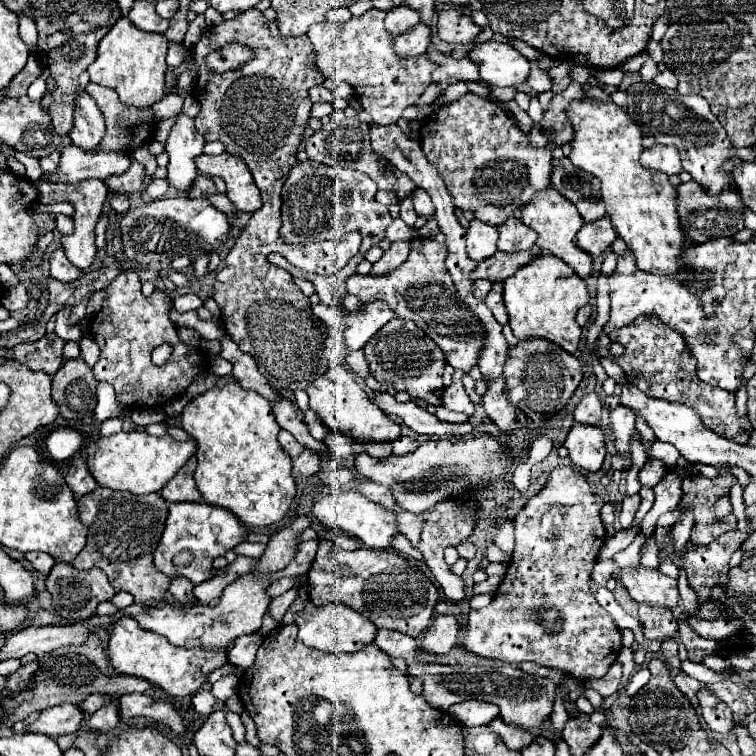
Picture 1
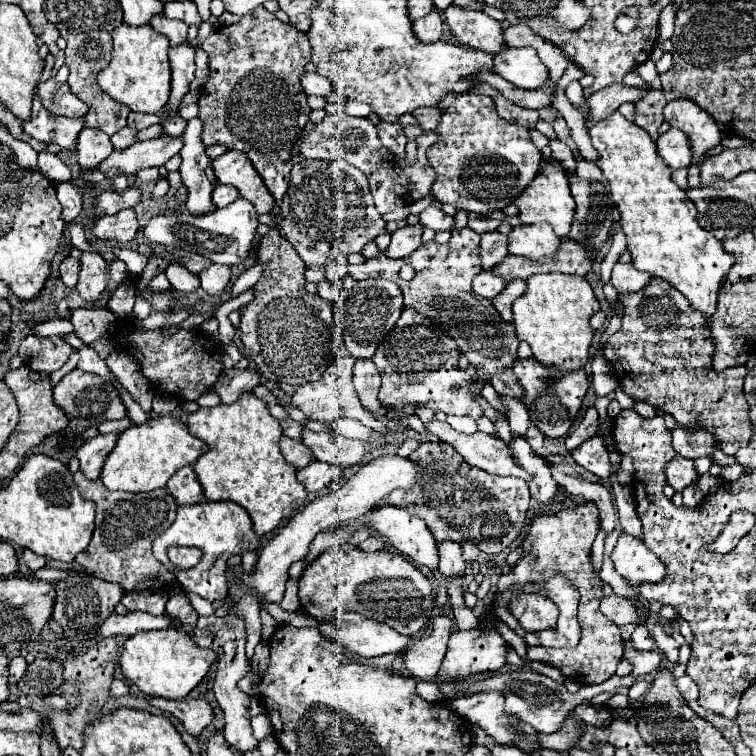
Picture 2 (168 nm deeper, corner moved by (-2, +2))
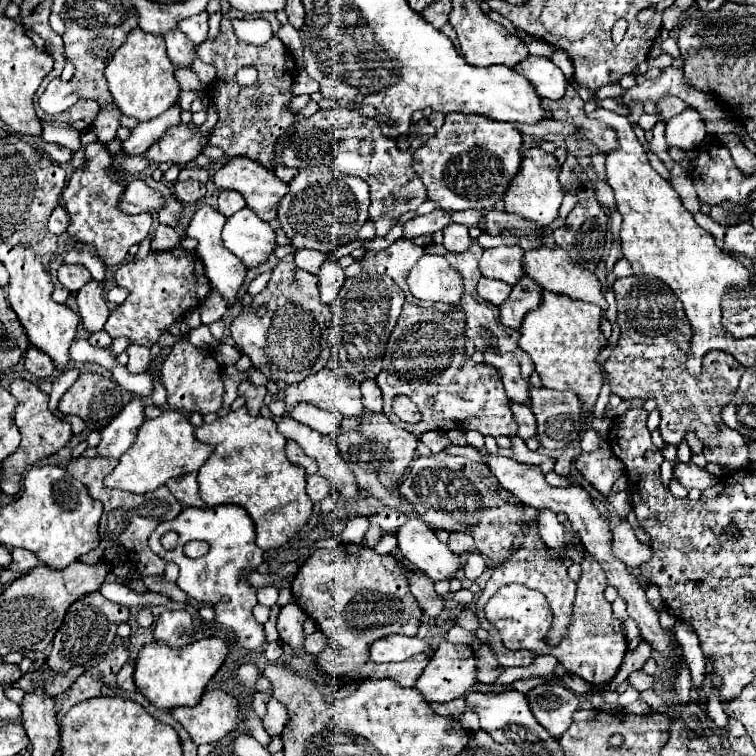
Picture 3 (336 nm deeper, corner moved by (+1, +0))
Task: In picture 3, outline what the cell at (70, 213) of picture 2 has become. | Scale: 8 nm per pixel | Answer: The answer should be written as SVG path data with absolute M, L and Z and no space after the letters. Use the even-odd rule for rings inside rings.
M58 207L58 209L50 215L50 231L52 231L54 235L62 235L62 233L68 229L68 225L70 225L70 217L68 217L66 209L64 209L64 207Z

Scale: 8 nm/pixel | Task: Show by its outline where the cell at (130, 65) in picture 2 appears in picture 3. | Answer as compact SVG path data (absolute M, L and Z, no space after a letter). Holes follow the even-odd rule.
M134 27L120 49L114 53L112 61L104 69L108 89L120 107L120 111L138 121L150 121L162 115L172 103L176 103L180 87L174 77L174 65L166 55L166 45L162 35L144 33L140 27Z

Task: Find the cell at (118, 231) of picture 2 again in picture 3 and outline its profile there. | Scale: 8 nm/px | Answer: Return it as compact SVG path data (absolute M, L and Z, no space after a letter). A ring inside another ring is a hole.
M102 141L88 143L84 147L84 153L86 153L86 163L82 167L74 169L66 189L62 193L66 211L72 219L68 233L72 237L76 237L76 241L80 241L80 243L94 245L98 251L98 257L106 265L116 265L126 257L128 249L134 243L142 243L142 239L146 239L152 217L150 217L150 213L132 215L116 209L116 201L120 199L124 187L118 185L116 181L112 181L108 175L108 165L112 159L110 159L108 147ZM86 177L88 177L88 187L86 187Z

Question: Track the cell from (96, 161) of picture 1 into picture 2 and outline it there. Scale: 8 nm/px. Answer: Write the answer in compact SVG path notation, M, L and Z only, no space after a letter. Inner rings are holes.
M161 135L149 141L137 141L125 151L113 151L111 157L103 161L99 171L103 171L109 179L115 177L117 173L135 175L139 169L165 165L173 155L179 155L181 147L183 137L169 137L169 135Z

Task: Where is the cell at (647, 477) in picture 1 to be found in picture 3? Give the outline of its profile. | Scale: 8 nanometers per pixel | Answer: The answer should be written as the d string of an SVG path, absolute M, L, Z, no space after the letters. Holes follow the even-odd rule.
M678 463L674 467L674 477L682 487L690 489L700 489L704 491L706 487L712 487L712 483L718 483L718 477L708 473L706 469L700 469L696 463Z

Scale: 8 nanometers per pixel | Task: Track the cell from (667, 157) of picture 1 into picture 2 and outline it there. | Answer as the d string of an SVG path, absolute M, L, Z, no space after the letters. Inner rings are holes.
M679 129L665 131L657 141L657 151L671 169L691 165L691 141L687 141L687 135Z

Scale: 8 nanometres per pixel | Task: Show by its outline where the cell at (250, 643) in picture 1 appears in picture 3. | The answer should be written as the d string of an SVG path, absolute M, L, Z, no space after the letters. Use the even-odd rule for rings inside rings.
M216 505L216 507L204 507L204 509L186 507L176 519L160 523L150 535L148 543L158 557L162 557L164 561L174 561L180 567L180 577L176 581L180 589L184 589L190 597L202 603L212 603L215 611L214 623L218 627L232 629L236 633L238 643L248 651L254 651L264 643L264 629L252 615L252 609L258 603L257 590L244 581L238 581L240 569L246 569L246 567L256 569L262 563L262 555L264 555L264 551L256 545L254 523L242 507L238 505ZM166 531L176 531L180 535L178 547L174 549L174 553L172 551L166 553L160 545L160 537ZM194 539L206 541L210 545L210 551L200 559L190 559L184 555L184 545ZM220 597L228 597L229 602L221 602Z

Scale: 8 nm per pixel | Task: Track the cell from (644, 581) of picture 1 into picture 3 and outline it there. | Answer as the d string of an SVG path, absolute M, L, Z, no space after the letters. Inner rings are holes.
M618 523L614 527L614 541L612 541L612 555L620 559L626 567L638 569L652 559L652 547L648 543L638 541L632 527L628 523Z

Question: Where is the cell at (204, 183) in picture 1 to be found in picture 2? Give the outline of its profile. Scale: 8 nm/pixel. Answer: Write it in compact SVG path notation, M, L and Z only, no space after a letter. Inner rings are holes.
M217 185L217 187L213 189L213 203L215 203L217 207L227 207L227 205L233 203L237 197L239 197L239 193L237 193L235 187Z

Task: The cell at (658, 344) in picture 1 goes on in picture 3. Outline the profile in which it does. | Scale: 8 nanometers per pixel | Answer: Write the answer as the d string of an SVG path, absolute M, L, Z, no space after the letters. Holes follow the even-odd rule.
M646 275L616 279L614 295L618 303L620 339L604 363L604 369L610 375L612 393L622 399L654 399L662 413L658 429L666 443L680 445L686 439L686 433L692 431L704 443L706 461L726 465L732 471L748 467L750 459L744 437L736 429L726 427L722 421L722 409L732 401L738 387L734 385L734 369L740 381L744 365L736 363L732 355L716 351L716 355L720 355L718 363L702 363L702 373L698 377L688 373L686 361L690 353L692 329L680 299L664 281ZM640 335L654 335L654 339L640 339Z

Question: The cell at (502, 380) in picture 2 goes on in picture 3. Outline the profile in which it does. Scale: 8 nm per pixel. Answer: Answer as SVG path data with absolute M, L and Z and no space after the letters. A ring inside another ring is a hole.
M510 403L512 407L512 413L516 417L516 423L518 423L518 437L528 441L530 437L536 435L536 419L534 419L534 413L530 409L528 403Z

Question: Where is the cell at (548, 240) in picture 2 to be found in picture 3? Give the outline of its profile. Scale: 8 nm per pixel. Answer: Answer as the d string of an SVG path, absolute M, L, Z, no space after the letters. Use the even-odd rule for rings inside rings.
M542 243L540 247L532 247L532 249L524 251L522 267L524 267L526 277L530 277L532 281L536 281L538 285L542 285L544 289L548 289L552 293L562 293L572 299L582 299L582 301L606 307L606 299L602 295L602 287L600 287L598 277L592 271L580 267L580 263L576 263L574 259L570 259L570 255L560 245Z

